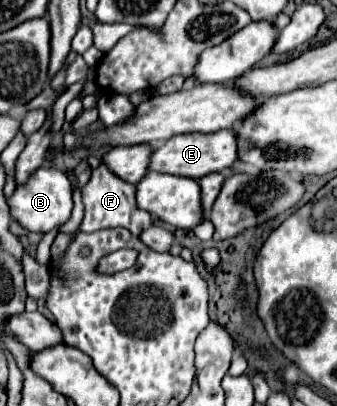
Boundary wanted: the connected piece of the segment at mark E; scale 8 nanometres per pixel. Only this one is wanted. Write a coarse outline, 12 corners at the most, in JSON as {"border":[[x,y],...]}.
{"border":[[234,130],[180,134],[148,170],[200,180],[236,162]]}

